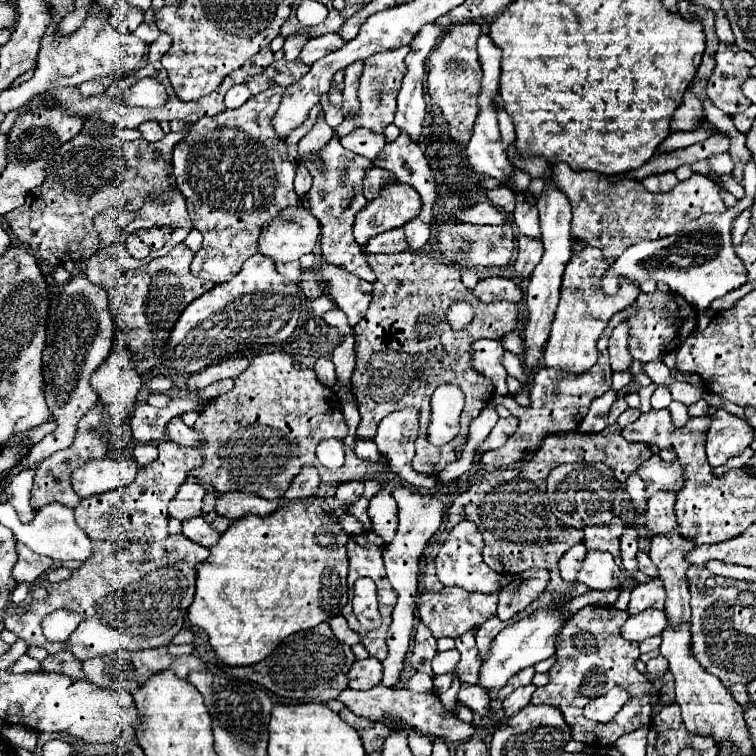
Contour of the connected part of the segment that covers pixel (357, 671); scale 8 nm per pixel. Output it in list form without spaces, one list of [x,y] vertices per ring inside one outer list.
[[[369,657],[363,661],[355,661],[347,673],[351,689],[371,689],[373,685],[381,683],[383,667],[377,659]]]

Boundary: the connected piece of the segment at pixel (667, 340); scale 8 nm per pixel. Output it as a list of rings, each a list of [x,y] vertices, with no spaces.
[[[661,291],[641,293],[635,303],[639,311],[635,317],[629,319],[631,325],[629,351],[637,361],[653,361],[659,355],[677,349],[685,341],[685,337],[693,333],[697,325],[697,309],[687,305],[687,301],[677,293],[661,293]]]

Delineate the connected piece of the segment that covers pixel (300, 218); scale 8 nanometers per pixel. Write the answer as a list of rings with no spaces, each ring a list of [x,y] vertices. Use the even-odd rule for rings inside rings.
[[[289,207],[263,225],[257,241],[259,253],[271,257],[275,263],[297,261],[315,249],[319,235],[321,225],[309,209]]]

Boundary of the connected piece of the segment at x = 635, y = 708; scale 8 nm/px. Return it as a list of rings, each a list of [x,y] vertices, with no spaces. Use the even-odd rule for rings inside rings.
[[[587,605],[571,619],[567,619],[557,637],[557,661],[549,669],[549,683],[535,689],[531,697],[533,705],[545,703],[561,709],[575,741],[591,746],[611,747],[619,737],[651,723],[651,681],[635,669],[635,661],[641,654],[639,643],[625,641],[621,635],[621,627],[627,617],[627,611],[612,606]],[[615,685],[621,685],[623,689],[631,691],[631,699],[627,701],[627,705],[623,705],[619,715],[609,723],[595,723],[585,719],[583,707],[591,699],[613,689]]]

